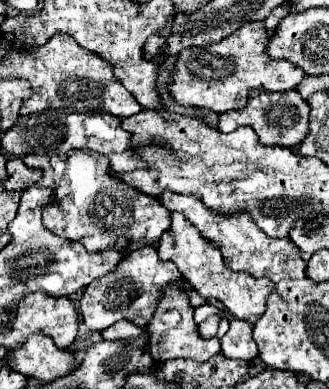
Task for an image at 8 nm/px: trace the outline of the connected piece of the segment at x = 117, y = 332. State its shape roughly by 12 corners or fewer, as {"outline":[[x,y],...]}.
{"outline":[[120,320],[102,330],[104,340],[126,340],[140,330],[134,324]]}

